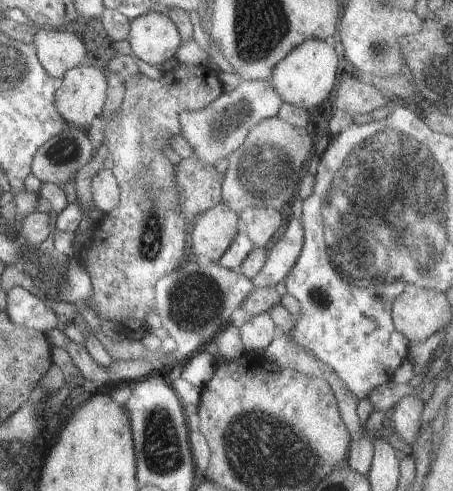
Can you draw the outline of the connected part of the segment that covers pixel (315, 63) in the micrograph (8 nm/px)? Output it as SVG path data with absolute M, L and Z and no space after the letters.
M309 38L273 67L270 83L283 103L308 109L308 107L318 107L330 97L337 77L338 55L333 45L330 47L328 41Z

